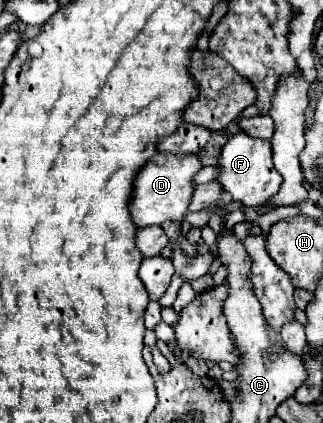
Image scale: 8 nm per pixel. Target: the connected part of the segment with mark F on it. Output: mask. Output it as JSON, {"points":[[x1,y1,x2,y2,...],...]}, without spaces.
{"points":[[238,133,230,137,230,141,222,147,218,159,218,177,216,181,222,185,226,193,230,193,232,201,240,201,244,207,264,205,272,195,278,193,282,177,276,173,272,165,272,145,270,141,256,141,246,133]]}

